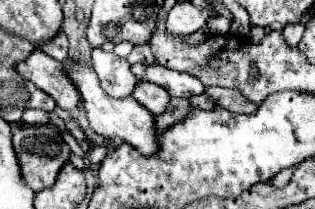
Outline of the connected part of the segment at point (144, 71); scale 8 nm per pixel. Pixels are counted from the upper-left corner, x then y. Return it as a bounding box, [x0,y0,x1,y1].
[131,65,205,97]

